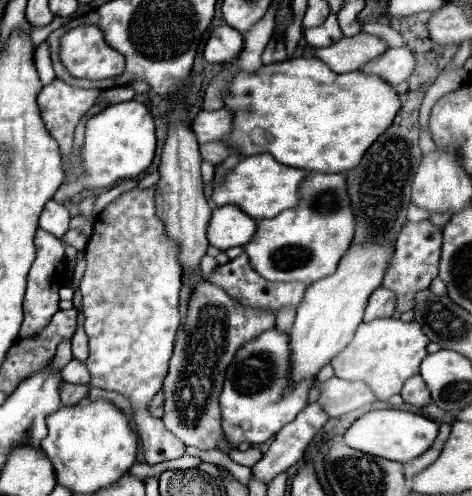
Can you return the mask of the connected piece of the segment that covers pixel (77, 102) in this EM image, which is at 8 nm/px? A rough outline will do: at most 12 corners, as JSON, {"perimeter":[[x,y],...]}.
{"perimeter":[[54,80],[38,94],[48,134],[72,152],[76,122],[98,90]]}

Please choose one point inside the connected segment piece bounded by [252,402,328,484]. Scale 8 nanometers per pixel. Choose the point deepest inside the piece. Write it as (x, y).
(288, 446)

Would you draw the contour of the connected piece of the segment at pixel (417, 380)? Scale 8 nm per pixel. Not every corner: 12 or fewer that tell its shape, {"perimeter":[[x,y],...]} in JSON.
{"perimeter":[[420,376],[402,386],[400,396],[414,406],[430,404],[430,392]]}

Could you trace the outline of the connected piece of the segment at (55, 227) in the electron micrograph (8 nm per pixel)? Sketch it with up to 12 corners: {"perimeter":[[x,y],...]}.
{"perimeter":[[48,200],[44,204],[40,228],[62,238],[68,232],[66,206]]}

